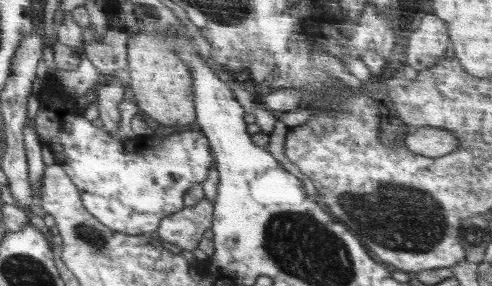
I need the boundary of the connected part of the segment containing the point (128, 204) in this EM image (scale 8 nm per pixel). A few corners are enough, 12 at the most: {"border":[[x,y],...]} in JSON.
{"border":[[49,71],[36,130],[117,232],[157,235],[208,178],[204,132],[133,153]]}

